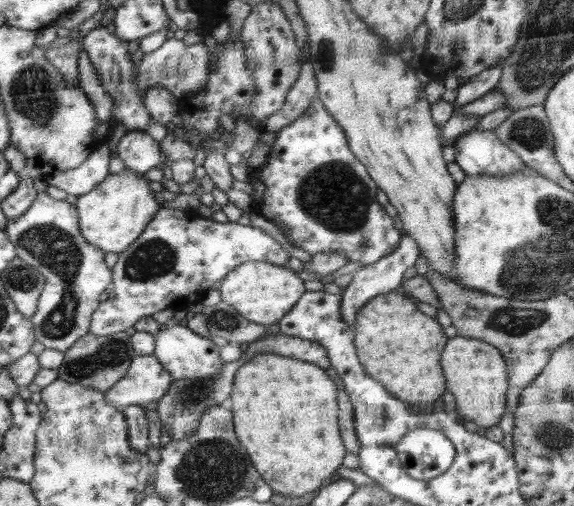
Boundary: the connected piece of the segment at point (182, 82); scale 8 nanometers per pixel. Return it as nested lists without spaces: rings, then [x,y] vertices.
[[[180,35],[166,39],[158,49],[142,57],[140,71],[138,71],[138,90],[144,96],[152,86],[160,86],[167,88],[179,99],[200,93],[206,87],[208,67],[210,67],[209,57],[204,42],[187,46]]]

